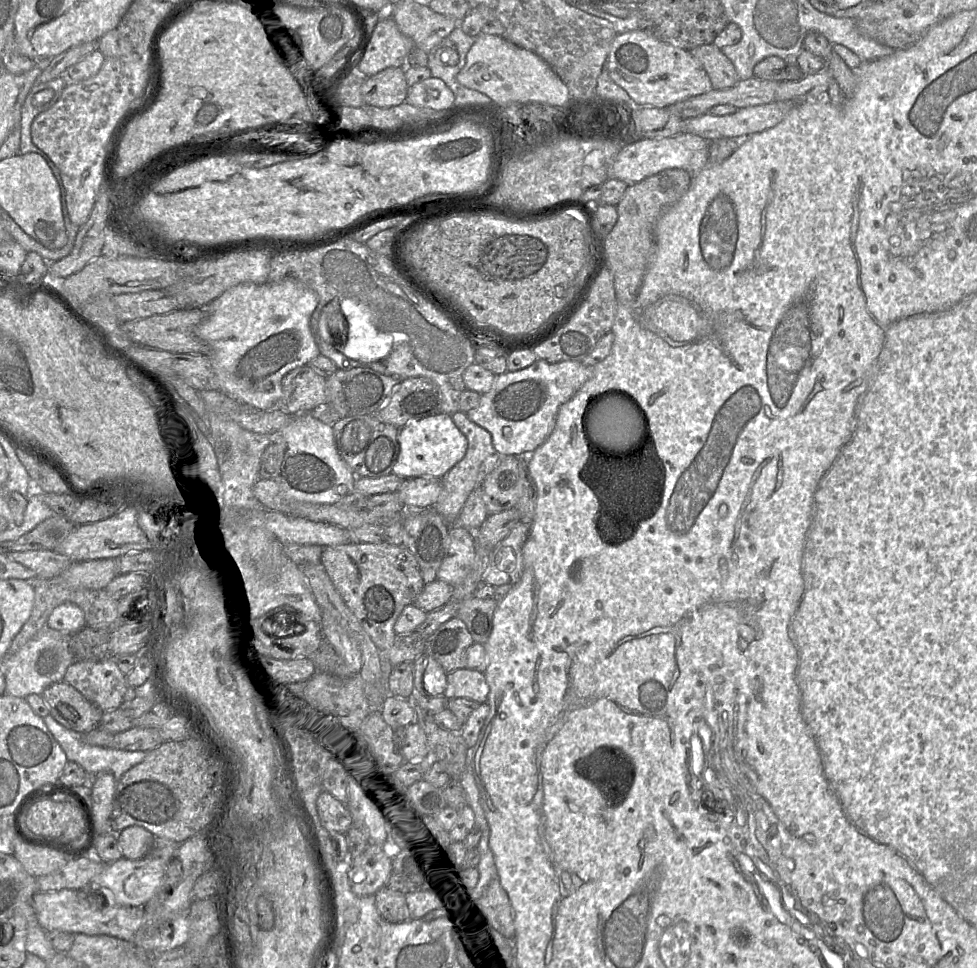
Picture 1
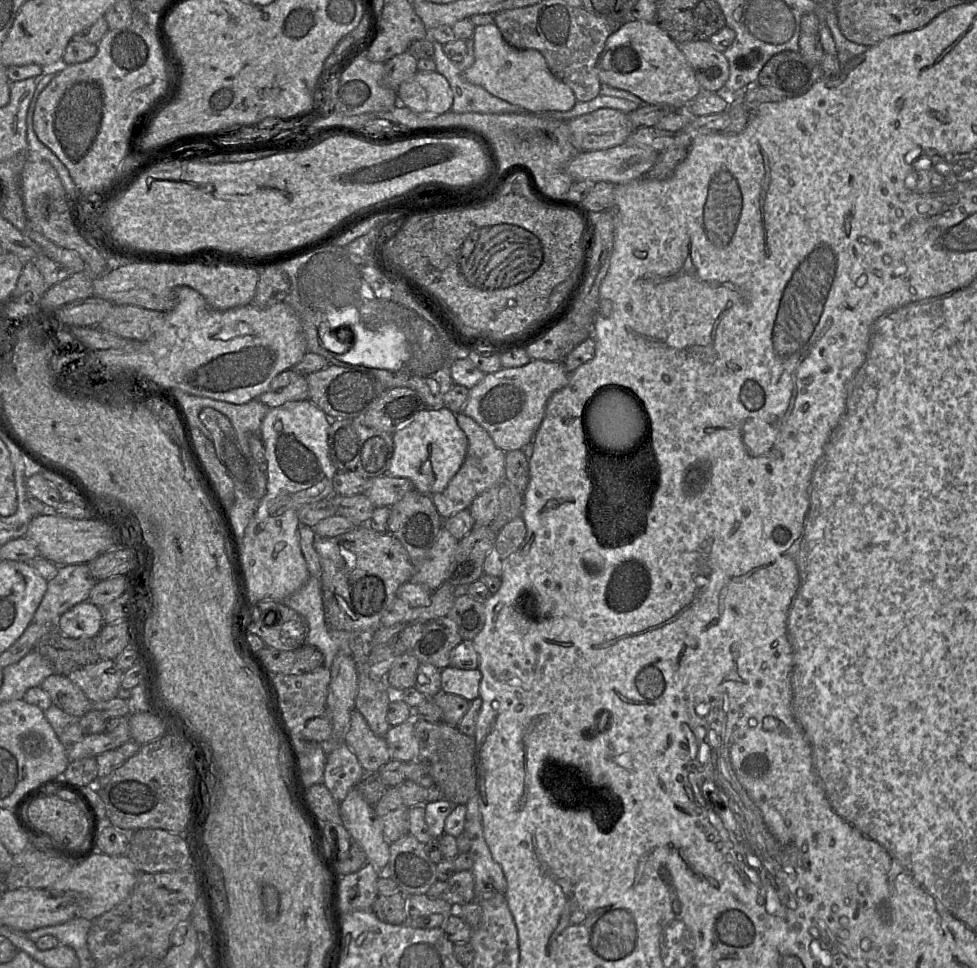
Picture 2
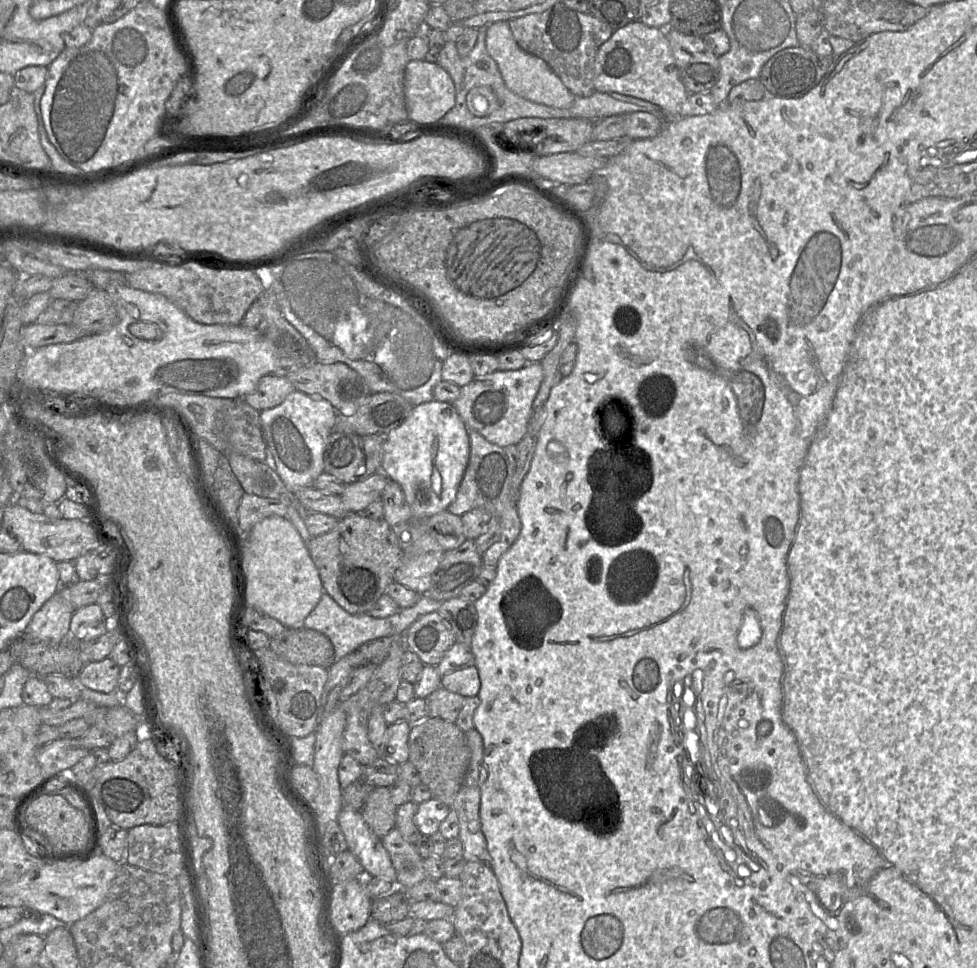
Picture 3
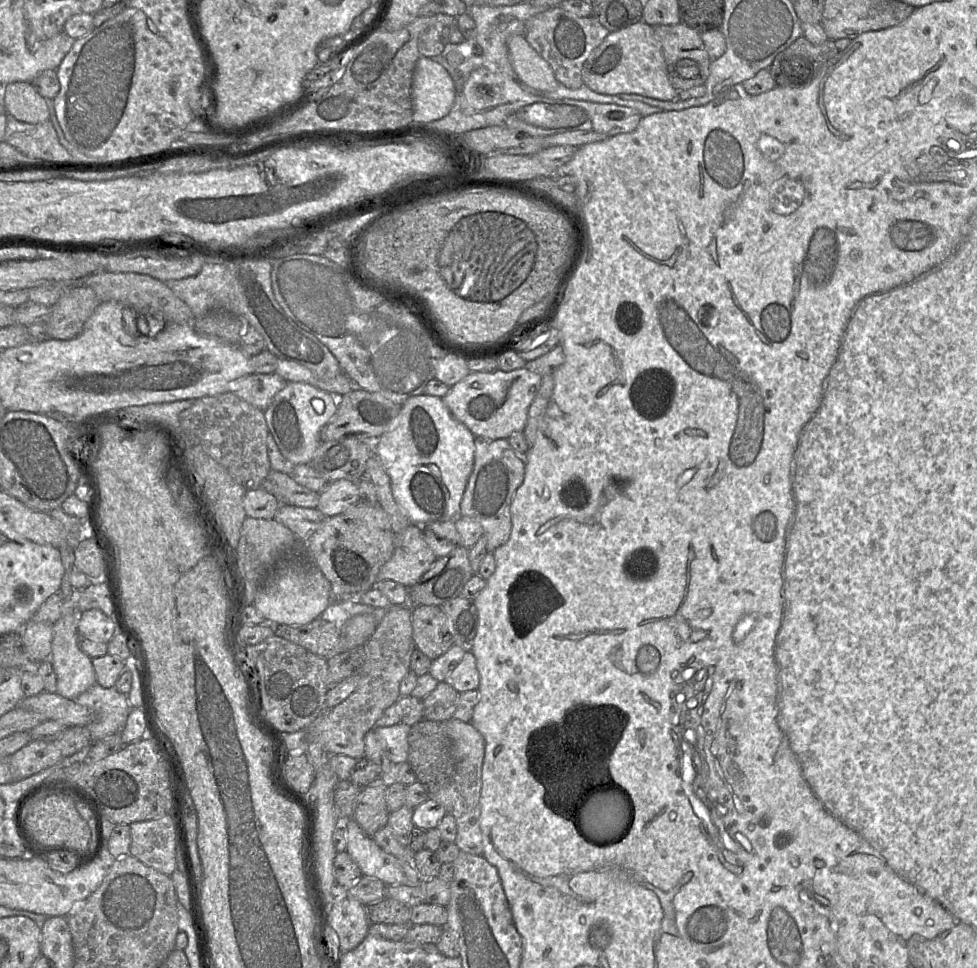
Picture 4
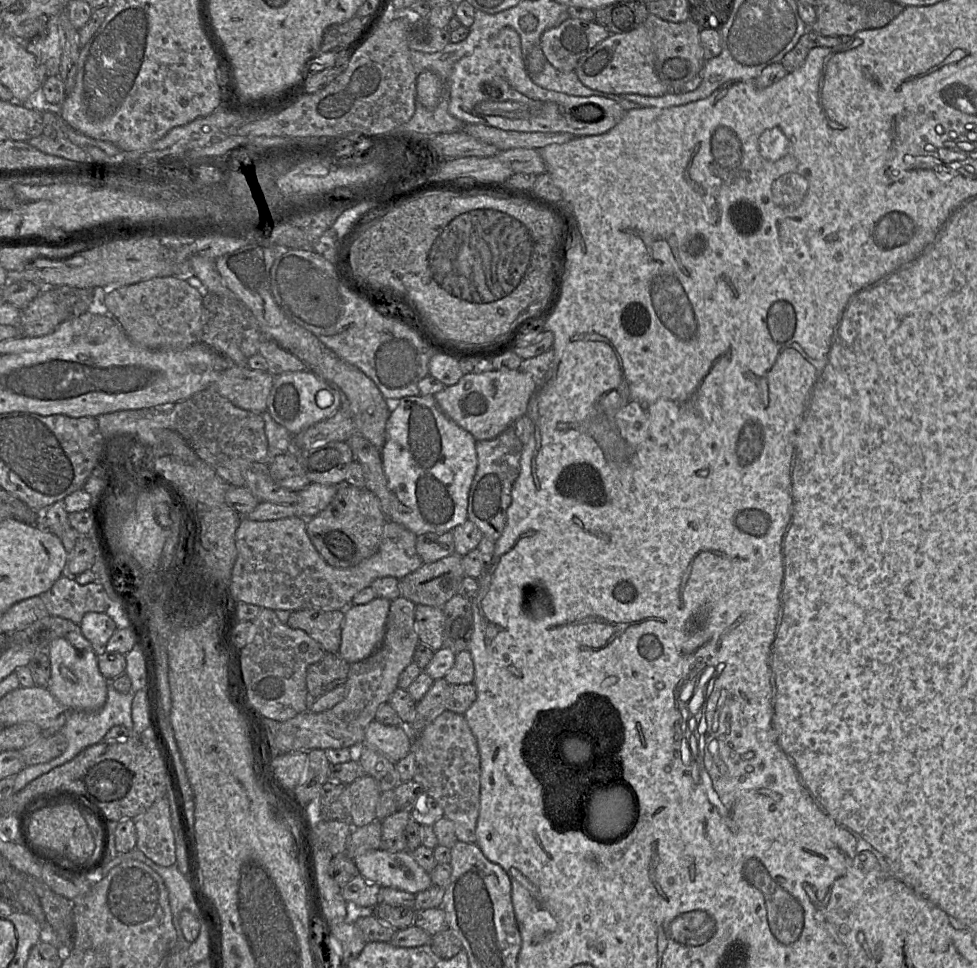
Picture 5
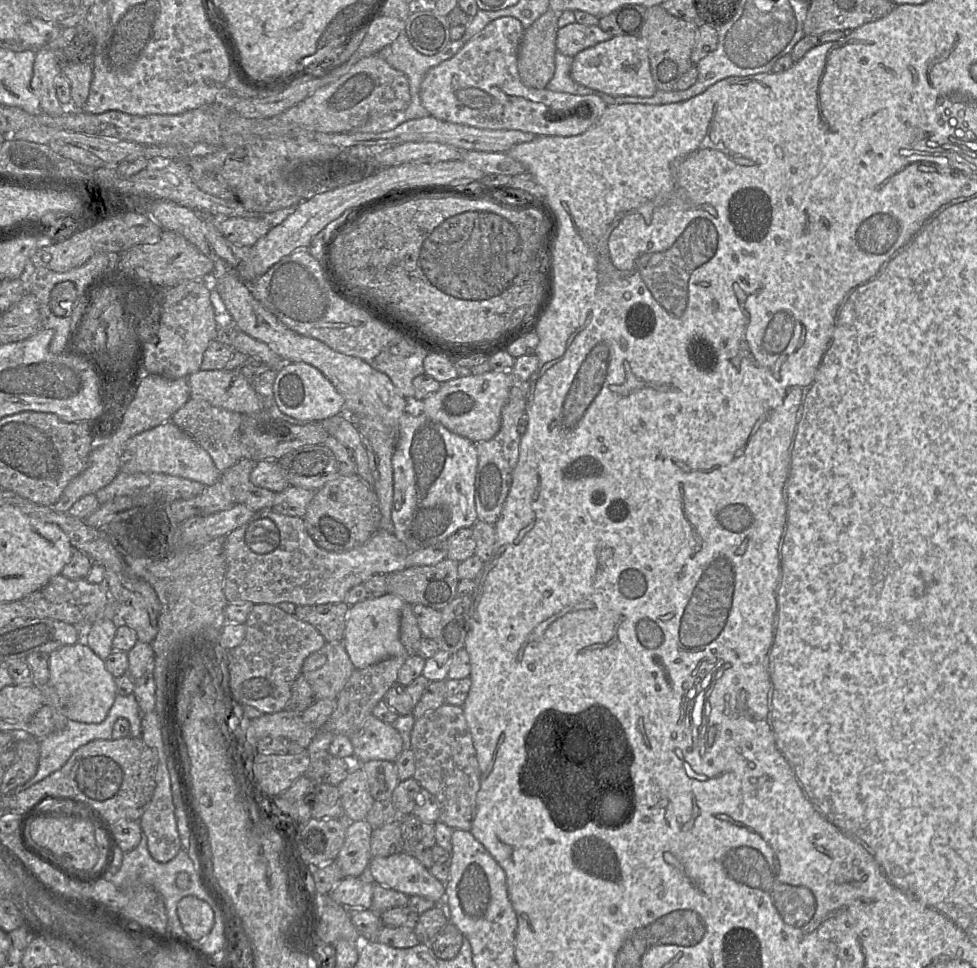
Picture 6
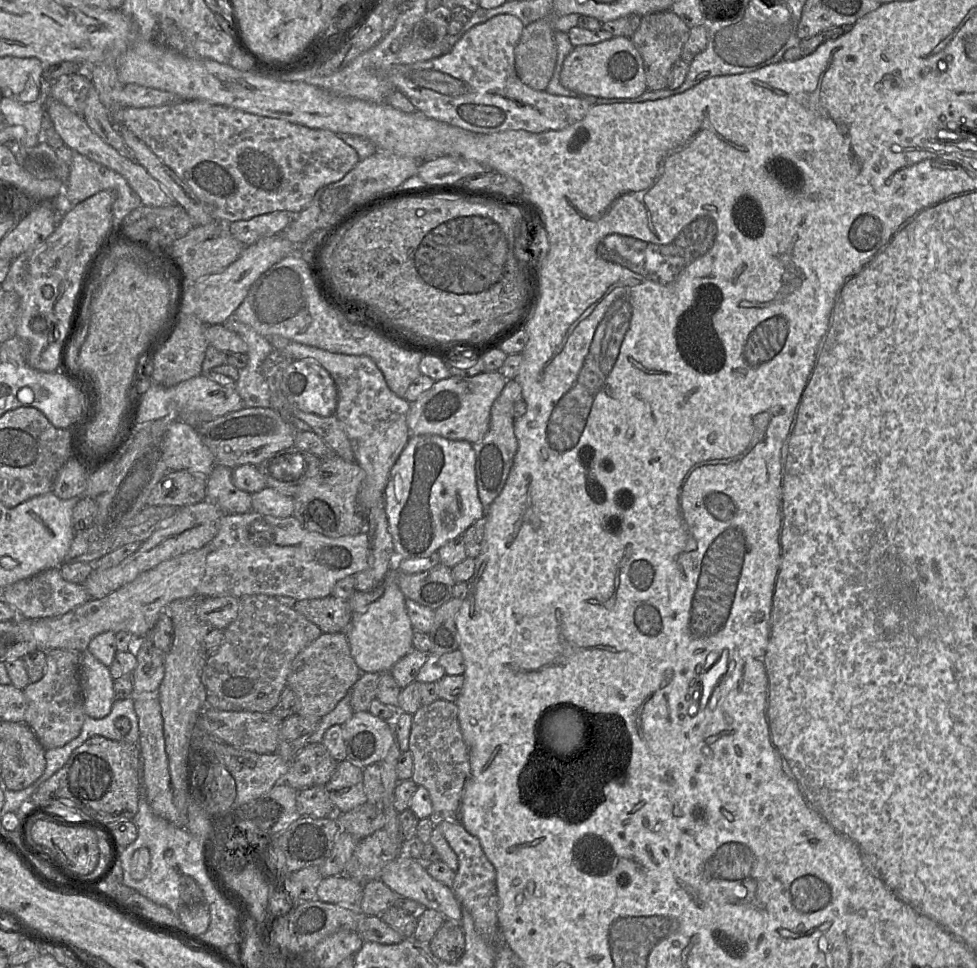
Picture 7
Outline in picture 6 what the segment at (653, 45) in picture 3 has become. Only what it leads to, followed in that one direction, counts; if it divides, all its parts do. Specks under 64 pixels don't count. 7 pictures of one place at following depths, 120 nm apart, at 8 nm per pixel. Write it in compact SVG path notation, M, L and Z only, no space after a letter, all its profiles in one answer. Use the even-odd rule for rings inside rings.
M614 36L573 57L572 79L612 97L651 97L657 92L652 78L648 51L639 36Z

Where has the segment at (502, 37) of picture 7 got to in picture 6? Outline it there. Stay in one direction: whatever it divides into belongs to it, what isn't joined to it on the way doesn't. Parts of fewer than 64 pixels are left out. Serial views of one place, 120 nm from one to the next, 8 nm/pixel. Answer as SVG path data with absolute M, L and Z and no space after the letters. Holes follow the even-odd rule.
M500 17L452 58L431 68L420 87L422 105L430 116L480 129L518 130L536 136L576 136L593 127L607 108L600 97L535 89L522 83L517 58L524 30L518 19Z

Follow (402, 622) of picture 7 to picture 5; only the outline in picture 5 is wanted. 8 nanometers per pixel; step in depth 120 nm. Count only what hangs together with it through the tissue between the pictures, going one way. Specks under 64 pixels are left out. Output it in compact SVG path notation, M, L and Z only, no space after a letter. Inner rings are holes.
M376 597L367 604L352 605L346 608L338 654L349 664L366 659L380 646L385 636L390 605L390 600Z

